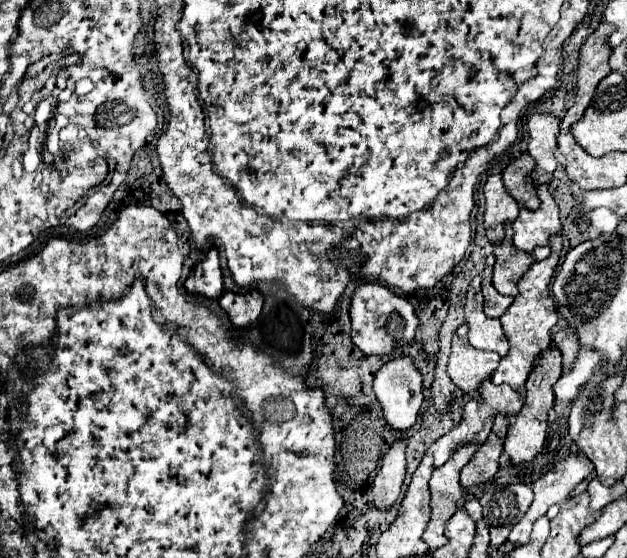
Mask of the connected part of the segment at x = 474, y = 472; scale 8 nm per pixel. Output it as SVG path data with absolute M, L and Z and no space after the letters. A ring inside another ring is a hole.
M501 414L495 418L489 438L485 440L485 444L479 446L479 450L473 454L471 462L461 470L461 486L463 488L483 484L495 476L495 472L499 470L499 458L503 454L503 442L505 442L509 424L511 424L509 416Z

